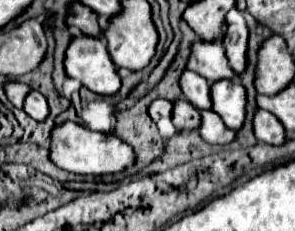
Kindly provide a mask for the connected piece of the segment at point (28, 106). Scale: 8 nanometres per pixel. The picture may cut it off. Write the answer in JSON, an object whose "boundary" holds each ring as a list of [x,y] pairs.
{"boundary":[[[31,91],[27,93],[25,101],[23,101],[23,111],[35,119],[35,121],[43,121],[49,115],[49,107],[47,107],[47,99],[39,93],[39,91]]]}

